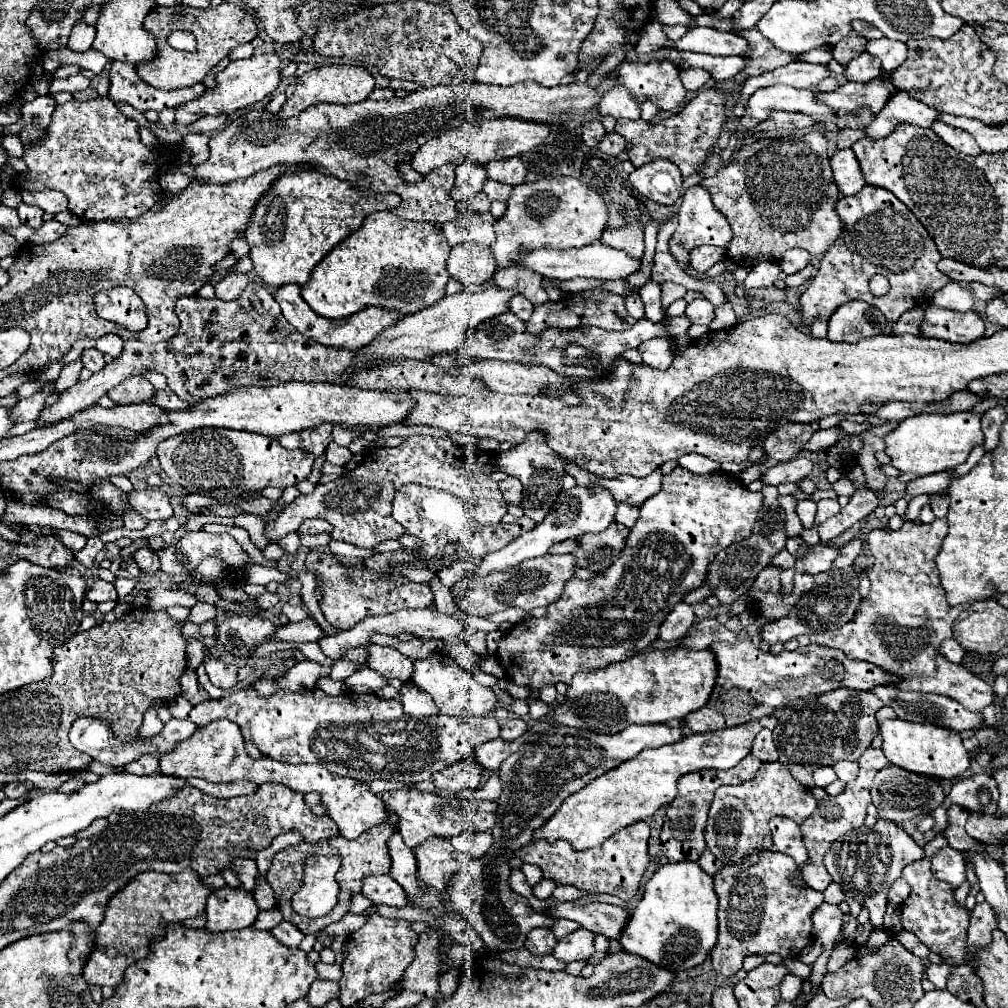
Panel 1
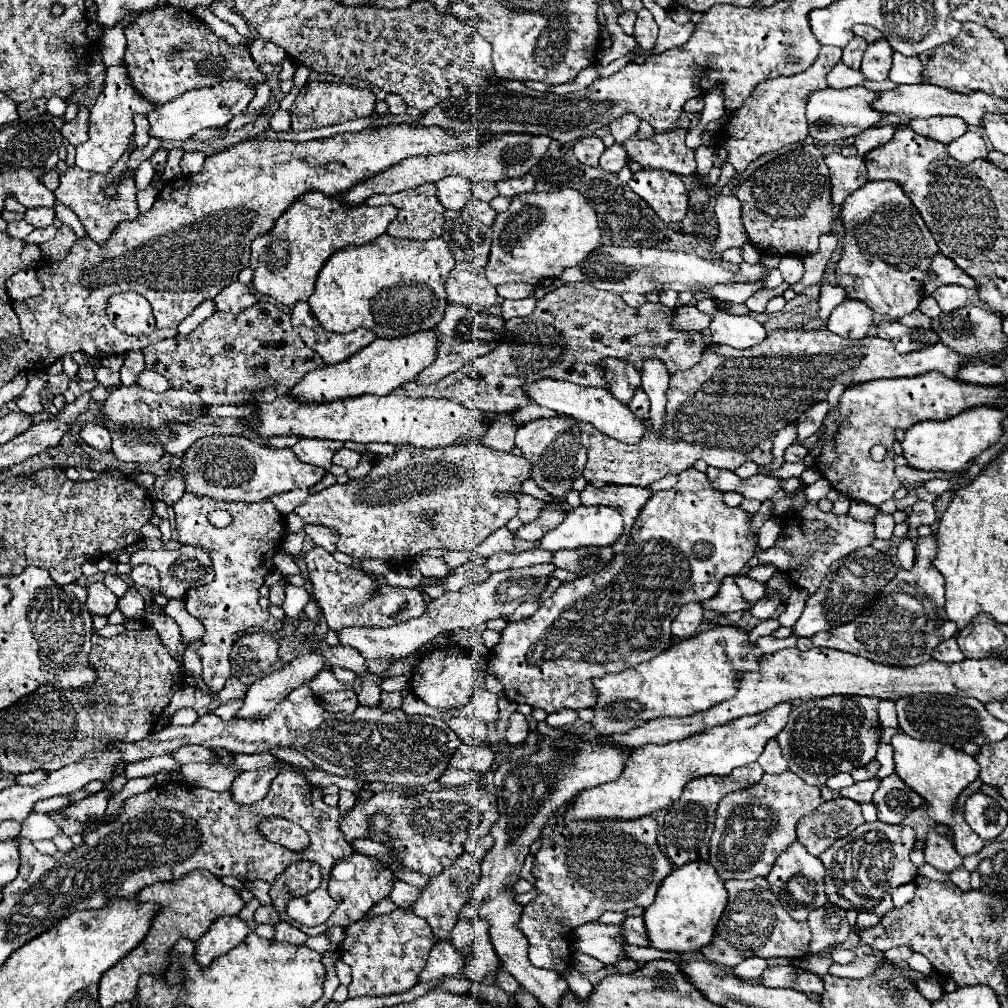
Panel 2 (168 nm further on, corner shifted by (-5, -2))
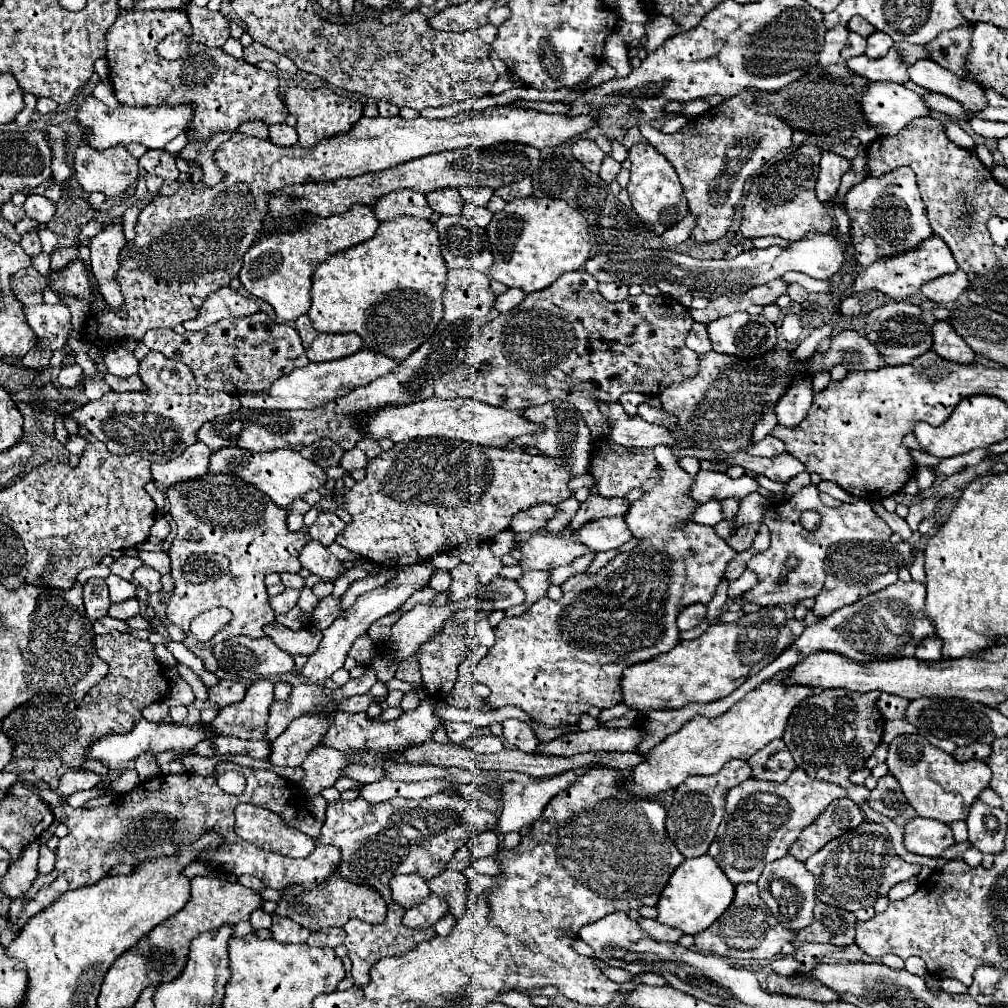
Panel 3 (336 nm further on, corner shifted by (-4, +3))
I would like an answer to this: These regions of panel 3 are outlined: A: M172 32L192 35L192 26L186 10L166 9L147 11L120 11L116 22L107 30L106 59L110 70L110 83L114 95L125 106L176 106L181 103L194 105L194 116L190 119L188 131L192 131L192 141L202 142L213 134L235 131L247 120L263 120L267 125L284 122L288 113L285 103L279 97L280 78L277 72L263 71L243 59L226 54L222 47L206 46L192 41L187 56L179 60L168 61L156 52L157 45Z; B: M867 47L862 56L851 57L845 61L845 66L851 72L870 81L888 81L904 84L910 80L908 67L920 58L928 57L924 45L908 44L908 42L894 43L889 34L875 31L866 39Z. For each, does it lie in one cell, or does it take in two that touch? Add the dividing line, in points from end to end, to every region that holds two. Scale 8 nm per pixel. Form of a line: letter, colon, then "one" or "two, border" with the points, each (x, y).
A: one
B: two, border (894, 43), (882, 57), (871, 58), (863, 55)

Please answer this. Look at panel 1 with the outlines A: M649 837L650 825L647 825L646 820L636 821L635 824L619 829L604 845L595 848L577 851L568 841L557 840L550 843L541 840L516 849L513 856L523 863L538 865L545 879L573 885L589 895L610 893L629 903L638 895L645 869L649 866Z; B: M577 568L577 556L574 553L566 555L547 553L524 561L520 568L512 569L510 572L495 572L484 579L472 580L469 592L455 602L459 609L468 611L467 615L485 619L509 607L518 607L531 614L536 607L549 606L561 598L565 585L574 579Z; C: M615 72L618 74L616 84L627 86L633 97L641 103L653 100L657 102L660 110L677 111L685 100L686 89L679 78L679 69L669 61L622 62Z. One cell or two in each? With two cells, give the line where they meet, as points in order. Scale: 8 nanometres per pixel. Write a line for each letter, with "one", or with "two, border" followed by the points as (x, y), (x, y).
A: one
B: one
C: one

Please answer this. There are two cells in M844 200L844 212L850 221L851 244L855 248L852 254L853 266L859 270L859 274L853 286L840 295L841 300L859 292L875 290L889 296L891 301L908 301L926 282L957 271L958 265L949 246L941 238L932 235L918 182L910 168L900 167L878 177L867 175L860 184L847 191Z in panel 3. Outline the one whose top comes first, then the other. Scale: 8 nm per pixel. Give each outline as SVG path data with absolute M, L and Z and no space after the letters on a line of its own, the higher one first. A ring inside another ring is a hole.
M908 167L878 177L867 175L860 184L847 191L844 200L844 212L850 221L851 244L855 248L853 266L859 273L877 260L910 252L932 236L915 173Z
M932 235L927 241L921 242L910 252L890 256L877 260L869 268L863 270L857 275L851 286L846 292L840 295L840 299L845 299L847 296L857 295L867 290L881 292L885 296L889 296L891 301L903 302L908 301L913 294L917 294L926 282L931 282L935 278L954 274L958 269L957 262L953 254L947 246L946 242L941 241L941 238Z

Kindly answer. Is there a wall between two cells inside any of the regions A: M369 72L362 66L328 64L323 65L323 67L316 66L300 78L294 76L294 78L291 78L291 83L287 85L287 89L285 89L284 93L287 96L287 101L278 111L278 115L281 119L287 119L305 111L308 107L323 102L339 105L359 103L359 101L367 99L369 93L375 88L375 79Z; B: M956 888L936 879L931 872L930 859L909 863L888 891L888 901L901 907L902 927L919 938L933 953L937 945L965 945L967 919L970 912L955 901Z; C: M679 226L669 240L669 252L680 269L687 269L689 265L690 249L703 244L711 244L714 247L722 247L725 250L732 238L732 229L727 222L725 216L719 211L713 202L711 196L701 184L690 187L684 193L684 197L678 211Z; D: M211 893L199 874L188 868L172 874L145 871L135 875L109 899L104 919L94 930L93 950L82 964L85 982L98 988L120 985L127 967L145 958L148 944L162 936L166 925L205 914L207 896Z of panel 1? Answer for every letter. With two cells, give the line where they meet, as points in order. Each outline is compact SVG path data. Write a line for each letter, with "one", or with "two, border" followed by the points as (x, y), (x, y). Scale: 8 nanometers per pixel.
A: one
B: two, border (901, 878), (909, 886), (909, 891), (900, 905)
C: one
D: one

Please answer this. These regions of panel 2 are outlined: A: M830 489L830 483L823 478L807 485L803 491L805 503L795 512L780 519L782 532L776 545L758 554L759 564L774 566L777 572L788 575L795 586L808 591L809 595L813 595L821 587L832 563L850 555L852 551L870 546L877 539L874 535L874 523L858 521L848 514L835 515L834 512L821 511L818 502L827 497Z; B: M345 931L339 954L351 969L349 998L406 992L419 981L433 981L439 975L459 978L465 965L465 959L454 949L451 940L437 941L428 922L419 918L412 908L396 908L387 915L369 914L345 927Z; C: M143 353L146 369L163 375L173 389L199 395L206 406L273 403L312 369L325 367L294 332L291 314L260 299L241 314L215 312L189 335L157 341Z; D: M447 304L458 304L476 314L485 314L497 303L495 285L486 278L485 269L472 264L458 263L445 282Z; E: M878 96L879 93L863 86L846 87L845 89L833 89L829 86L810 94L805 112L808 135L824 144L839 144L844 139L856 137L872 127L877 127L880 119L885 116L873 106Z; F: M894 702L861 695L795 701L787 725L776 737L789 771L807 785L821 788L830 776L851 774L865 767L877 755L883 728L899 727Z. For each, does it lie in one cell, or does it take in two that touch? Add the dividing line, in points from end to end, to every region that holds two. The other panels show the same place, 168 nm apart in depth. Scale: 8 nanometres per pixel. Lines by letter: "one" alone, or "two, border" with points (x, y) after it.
A: one
B: two, border (437, 942), (429, 950), (426, 962), (418, 975), (420, 980)
C: one
D: one
E: one
F: two, border (880, 699), (878, 719), (883, 727)

